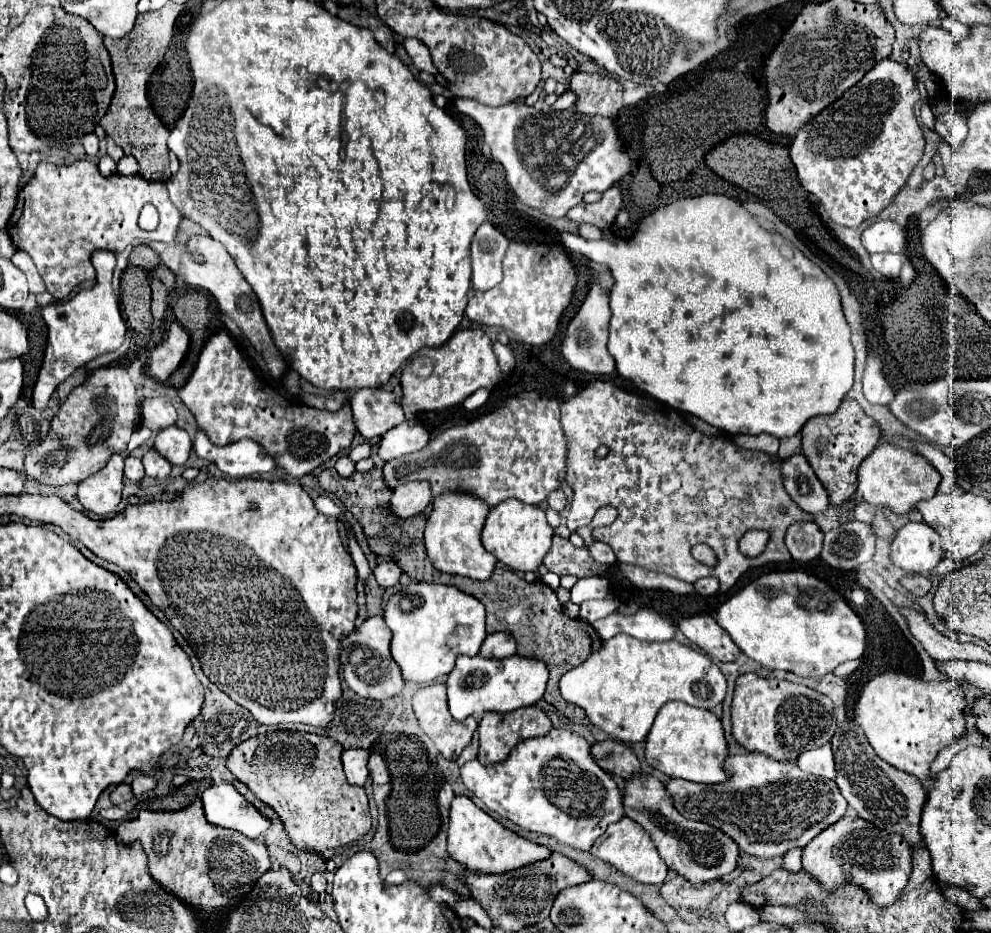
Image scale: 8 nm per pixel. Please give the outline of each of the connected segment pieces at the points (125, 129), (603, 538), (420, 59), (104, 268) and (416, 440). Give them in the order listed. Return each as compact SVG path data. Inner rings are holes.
M117 85L107 117L103 117L99 125L125 151L125 155L131 155L137 159L145 179L167 181L171 177L169 149L167 149L169 129L159 121L153 109L147 109L147 105L149 105L149 99L143 97L143 85Z
M591 381L583 391L579 391L577 395L573 395L571 399L567 399L563 405L561 405L561 417L563 417L563 431L567 433L567 441L569 441L569 461L567 461L567 483L571 485L573 489L573 501L569 505L569 515L567 515L567 527L571 533L577 531L577 527L585 527L591 523L593 515L597 513L597 509L605 507L605 505L611 505L619 511L617 519L607 525L607 527L595 527L593 529L593 537L601 543L607 543L613 553L617 555L617 561L623 561L623 563L631 563L631 565L637 565L641 569L647 569L647 571L657 571L657 573L665 573L665 575L671 575L675 579L681 579L681 581L687 581L687 583L695 583L697 579L701 577L709 577L709 575L715 575L721 583L721 591L729 591L735 581L739 579L739 575L743 575L745 571L749 569L755 569L755 567L761 567L761 565L767 565L767 563L787 563L789 561L789 553L787 553L787 547L785 547L785 531L789 525L797 523L797 521L815 521L813 515L809 513L803 513L797 505L791 505L791 497L787 497L787 491L783 487L783 475L781 475L781 463L783 459L779 455L769 455L769 453L761 453L761 451L749 451L749 449L741 449L737 447L731 439L727 437L711 437L711 435L705 435L697 429L693 429L681 415L675 413L675 409L671 407L663 407L661 401L653 399L651 395L643 395L643 393L629 393L609 381ZM599 445L607 445L611 449L611 453L603 459L603 461L595 461L593 457L593 451L599 447ZM625 445L633 445L635 451L631 455L625 455L623 449ZM749 529L767 529L771 531L771 539L765 547L765 551L751 559L751 557L745 557L739 549L737 549L737 541L749 531ZM697 543L707 543L711 545L711 549L717 553L717 567L715 569L709 569L707 565L695 561L691 557L691 547L697 545Z
M407 37L403 39L403 47L407 49L409 57L413 59L413 65L421 71L429 71L429 73L437 73L437 69L433 67L433 61L431 61L431 55L429 55L429 49L425 47L423 41L415 39L415 37Z
M98 250L92 254L91 262L96 270L96 283L91 289L77 293L67 303L49 303L41 309L43 319L47 323L47 347L39 379L33 389L33 405L39 411L47 407L51 393L57 389L57 385L71 377L79 367L87 365L99 355L117 351L125 341L127 325L121 319L119 303L112 287L116 256L113 252Z
M403 421L401 425L389 429L381 443L379 443L379 457L383 461L413 453L423 449L429 443L429 431L415 423L415 421Z

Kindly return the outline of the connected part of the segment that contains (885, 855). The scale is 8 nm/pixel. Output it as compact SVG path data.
M843 817L843 821L837 821L807 845L803 851L803 869L807 869L811 879L819 881L827 893L843 885L859 885L869 893L875 905L889 907L899 901L907 887L911 877L911 855L911 845L899 833L889 835L861 817Z

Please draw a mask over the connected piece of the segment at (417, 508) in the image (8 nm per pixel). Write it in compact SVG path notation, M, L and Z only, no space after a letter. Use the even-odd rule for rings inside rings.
M417 481L399 485L393 491L393 497L389 501L389 511L397 519L409 519L423 513L429 503L431 503L431 487L427 485L427 481Z

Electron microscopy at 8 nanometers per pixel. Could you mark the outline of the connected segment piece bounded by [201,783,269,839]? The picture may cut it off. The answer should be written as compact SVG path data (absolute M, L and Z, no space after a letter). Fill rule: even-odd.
M229 783L205 789L201 803L205 819L215 827L239 831L249 839L257 839L269 827L269 821Z

